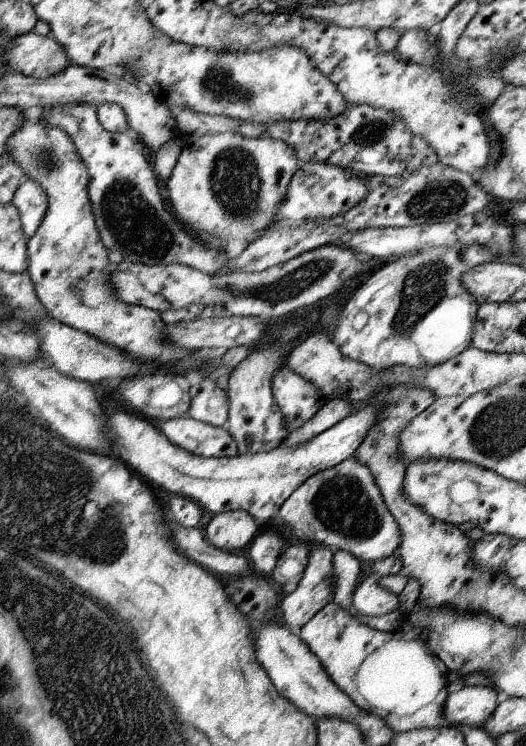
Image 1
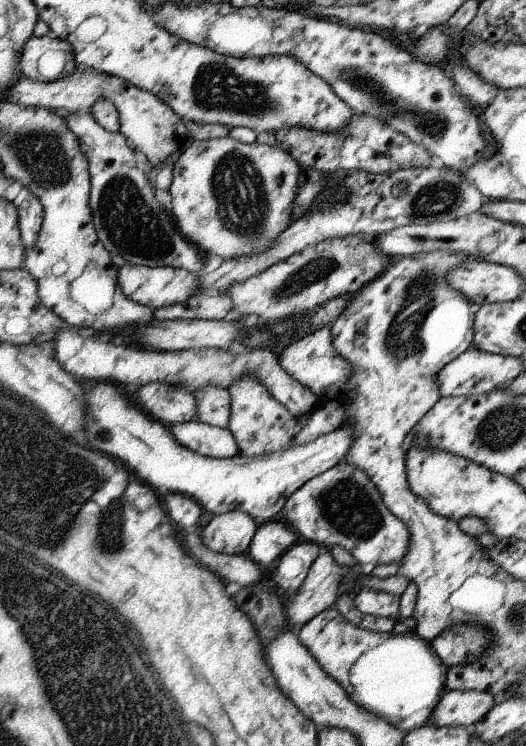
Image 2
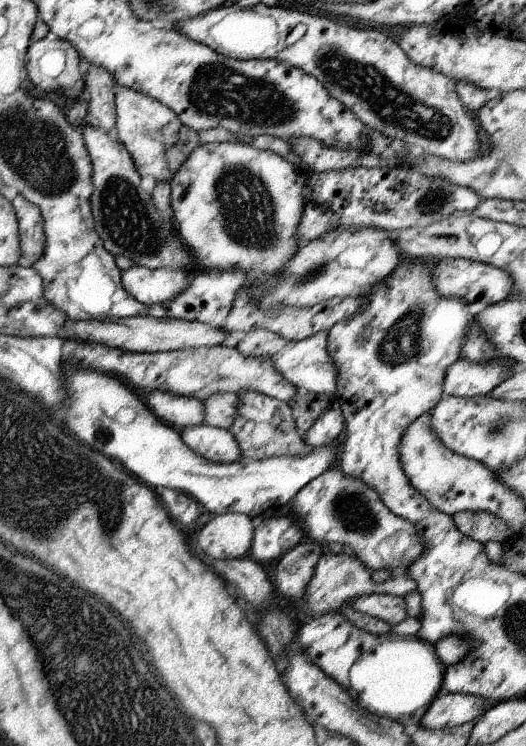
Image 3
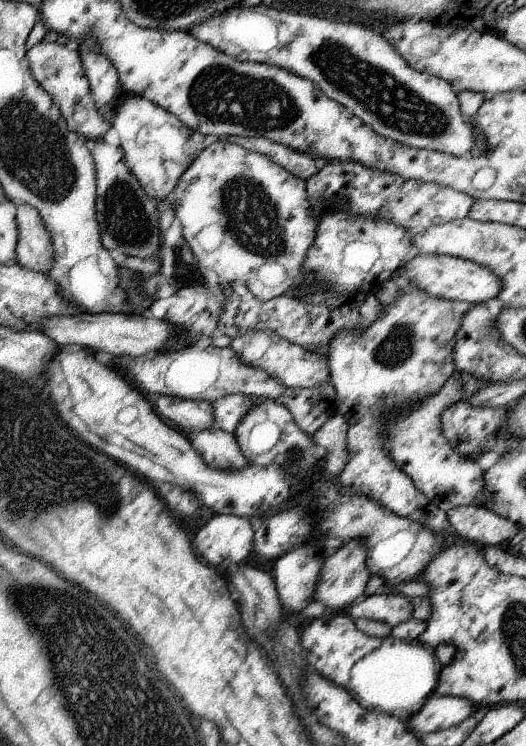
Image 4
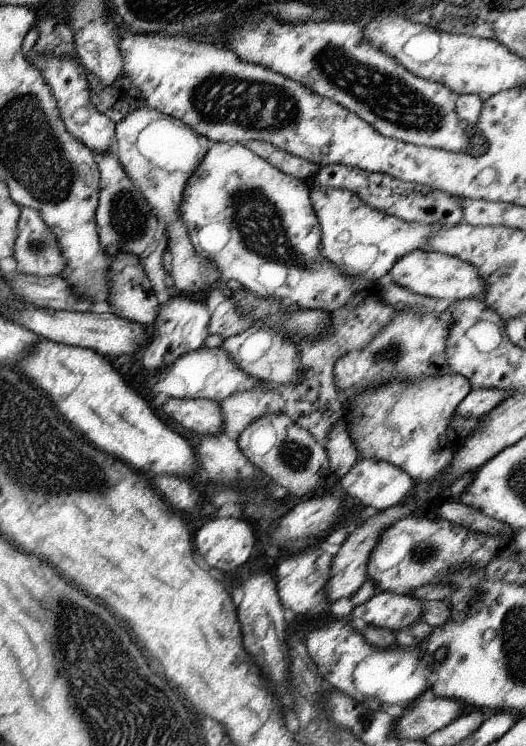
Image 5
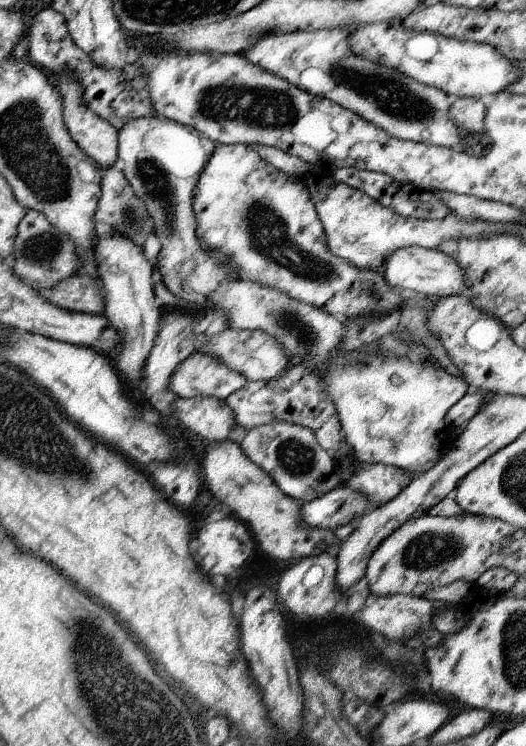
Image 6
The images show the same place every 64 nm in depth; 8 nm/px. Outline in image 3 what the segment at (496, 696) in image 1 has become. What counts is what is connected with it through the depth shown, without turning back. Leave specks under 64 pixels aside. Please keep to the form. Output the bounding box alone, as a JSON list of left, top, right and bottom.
[419,693,490,730]

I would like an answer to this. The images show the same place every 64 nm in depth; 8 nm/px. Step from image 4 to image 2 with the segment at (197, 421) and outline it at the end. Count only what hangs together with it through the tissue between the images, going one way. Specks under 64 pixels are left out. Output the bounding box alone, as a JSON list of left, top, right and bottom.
[136,383,197,426]

